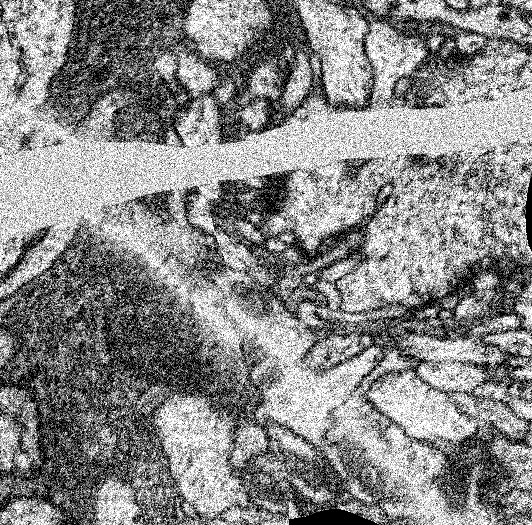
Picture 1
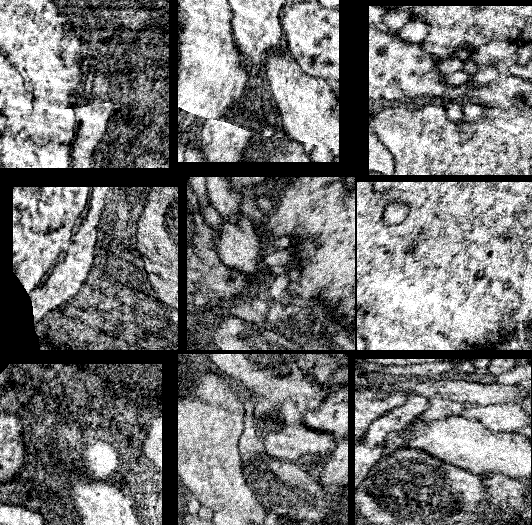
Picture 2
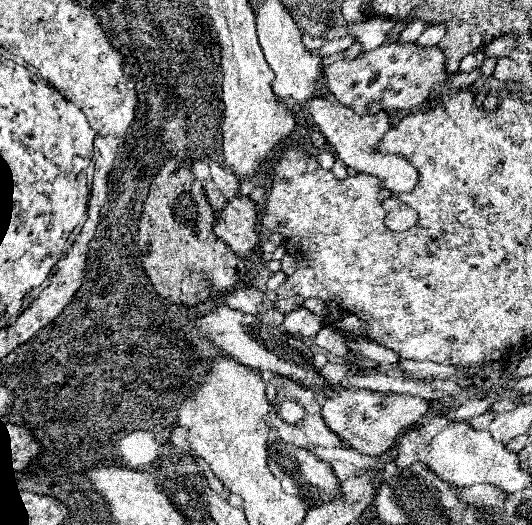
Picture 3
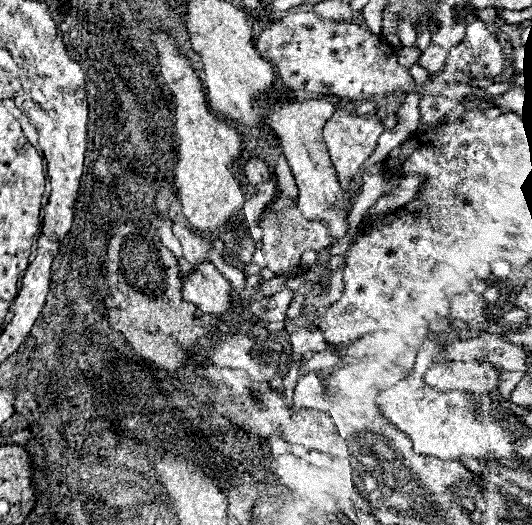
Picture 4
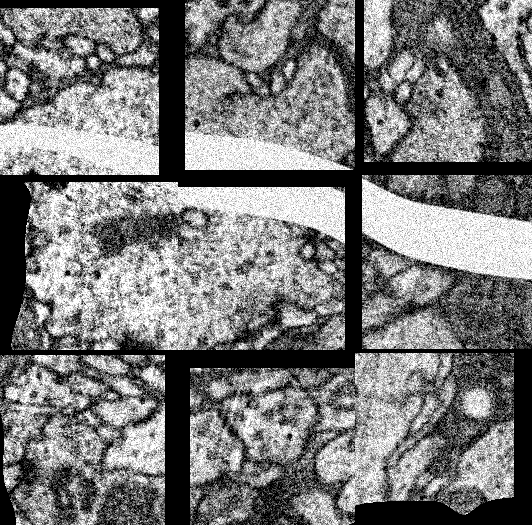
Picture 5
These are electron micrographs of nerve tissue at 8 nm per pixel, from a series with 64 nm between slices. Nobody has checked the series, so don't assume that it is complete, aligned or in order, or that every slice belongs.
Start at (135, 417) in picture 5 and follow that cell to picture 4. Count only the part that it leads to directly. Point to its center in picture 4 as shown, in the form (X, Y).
(476, 379)

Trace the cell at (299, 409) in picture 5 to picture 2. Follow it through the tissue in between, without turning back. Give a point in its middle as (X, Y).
(339, 414)

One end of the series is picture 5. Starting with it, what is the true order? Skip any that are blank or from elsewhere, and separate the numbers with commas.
5, 3, 2, 1, 4

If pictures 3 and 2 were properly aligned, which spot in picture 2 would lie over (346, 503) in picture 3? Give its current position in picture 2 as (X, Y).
(314, 501)

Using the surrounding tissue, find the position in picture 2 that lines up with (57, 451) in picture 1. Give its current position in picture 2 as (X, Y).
(51, 463)

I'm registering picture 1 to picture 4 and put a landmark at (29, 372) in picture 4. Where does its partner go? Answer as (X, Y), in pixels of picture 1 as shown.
(50, 299)

